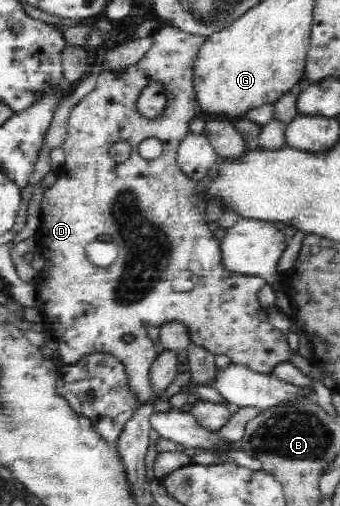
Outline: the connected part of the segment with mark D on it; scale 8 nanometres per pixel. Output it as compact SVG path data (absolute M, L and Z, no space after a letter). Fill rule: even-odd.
M166 26L162 29L158 28L152 34L152 46L145 54L143 58L132 64L127 69L127 74L123 78L115 78L111 71L103 71L99 73L95 90L92 90L83 100L79 100L78 104L71 110L68 120L68 138L65 139L62 149L65 156L67 156L67 162L63 164L63 168L67 170L65 172L65 178L57 178L55 184L45 188L41 205L41 220L38 228L38 232L35 234L36 243L38 244L38 251L45 258L45 265L42 270L37 273L35 278L35 285L37 291L36 308L41 315L40 322L43 324L44 329L51 335L57 344L57 350L55 351L54 358L59 364L72 365L79 361L81 357L88 356L93 353L109 353L111 356L118 358L118 360L125 366L125 373L129 377L130 389L134 393L134 396L138 397L138 404L152 404L159 395L153 394L152 384L149 379L150 366L153 360L158 356L159 348L155 348L154 342L151 342L147 338L147 332L145 332L145 326L161 327L167 322L181 322L188 330L189 337L192 344L197 344L205 348L205 350L211 352L215 356L221 356L225 354L227 358L230 358L230 362L236 366L245 366L248 370L257 371L260 374L270 374L272 369L279 365L280 362L287 362L291 360L291 357L295 354L295 351L289 348L288 338L283 335L280 330L277 330L275 326L268 323L266 311L260 306L260 302L257 300L257 292L266 285L264 278L259 278L257 275L245 276L244 274L231 273L223 266L222 250L220 247L220 240L213 235L209 229L208 221L205 219L205 213L207 210L207 203L202 200L201 194L198 191L201 190L201 185L198 185L193 179L190 179L188 175L181 172L180 166L177 164L178 148L181 141L191 133L189 129L189 122L198 116L198 111L194 109L193 104L196 103L196 94L193 93L193 64L197 58L197 53L201 48L201 45L206 41L206 37L198 37L194 34L187 34L175 28L173 26ZM151 82L161 82L166 88L166 108L161 115L158 115L155 119L146 119L140 112L137 111L136 102L137 98L141 94L141 90ZM145 138L159 138L163 145L163 150L160 156L156 159L148 161L143 159L137 151L137 146L145 140ZM123 141L131 145L131 152L129 160L126 160L123 164L117 164L111 157L109 157L109 149L111 145L116 142ZM107 240L117 245L117 258L109 264L109 266L100 267L91 264L91 261L87 258L86 246L93 241ZM178 272L191 272L190 277L195 283L193 290L188 292L175 292L173 290L173 278Z

